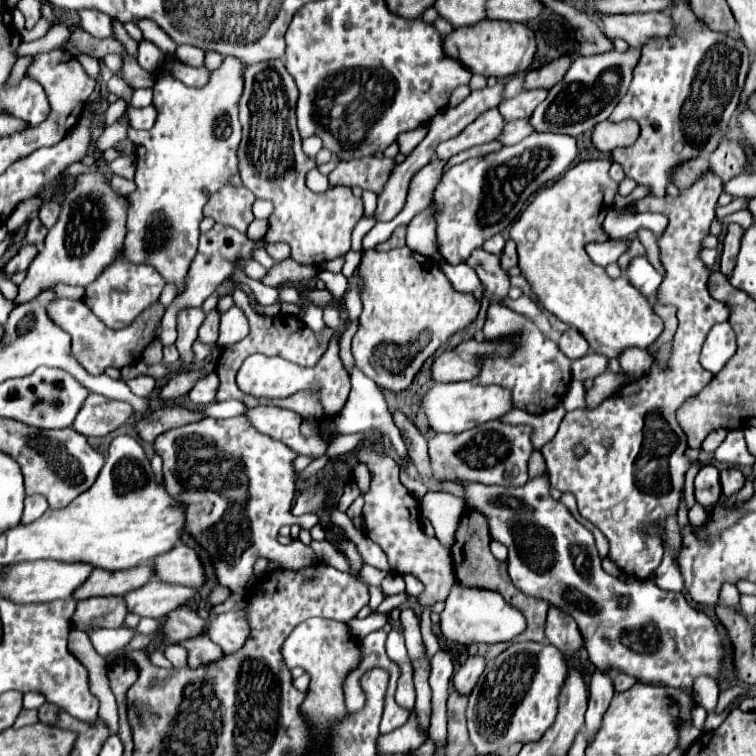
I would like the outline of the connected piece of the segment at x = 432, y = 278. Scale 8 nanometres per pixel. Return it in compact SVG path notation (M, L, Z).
M406 246L388 250L388 252L378 252L378 250L364 252L358 272L364 282L360 292L364 310L360 314L358 332L352 338L352 356L356 360L356 366L368 378L372 378L382 390L400 392L408 388L416 372L426 362L426 358L430 358L452 334L466 328L478 316L478 310L480 310L478 298L474 298L472 294L462 294L454 290L450 280L444 276L440 266L432 258L420 256L418 252L412 252Z

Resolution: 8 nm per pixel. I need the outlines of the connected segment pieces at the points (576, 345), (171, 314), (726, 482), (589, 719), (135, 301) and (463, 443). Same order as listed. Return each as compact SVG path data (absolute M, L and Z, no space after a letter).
M568 328L568 330L562 334L562 338L560 338L560 342L558 342L558 348L560 348L566 356L570 356L572 360L588 354L588 342L586 342L584 338L580 338L580 334L578 334L574 328Z
M214 224L206 234L200 236L200 248L196 258L190 264L190 270L186 274L186 286L184 292L177 296L171 305L165 310L161 320L161 333L159 340L163 346L172 345L177 339L176 317L180 310L187 308L196 308L202 306L202 302L214 294L216 286L226 280L236 268L234 268L234 260L236 258L250 258L250 250L256 244L252 240L248 240L246 234L236 232L232 226L224 226L224 224Z
M726 468L726 470L722 470L720 472L720 480L722 480L722 494L726 498L734 496L746 484L746 478L744 478L744 474L738 468Z
M596 668L590 678L588 692L590 692L590 698L588 698L588 710L586 710L586 732L592 738L592 732L596 732L596 728L600 726L600 720L614 696L614 684L610 680L610 674Z
M116 258L92 284L86 286L84 304L104 322L108 328L126 328L144 308L160 298L164 278L150 264L132 264L124 258Z
M498 420L480 424L460 434L436 434L428 440L432 476L436 480L464 480L500 486L524 486L528 482L528 458L532 454L532 428L526 424L510 426Z

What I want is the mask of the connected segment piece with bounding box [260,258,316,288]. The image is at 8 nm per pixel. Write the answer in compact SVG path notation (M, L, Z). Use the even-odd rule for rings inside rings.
M286 258L280 264L272 266L268 270L268 274L260 282L266 284L266 286L274 286L276 288L276 286L286 284L286 282L310 280L314 274L316 274L316 268L314 266L302 266L302 264L296 264L292 258Z

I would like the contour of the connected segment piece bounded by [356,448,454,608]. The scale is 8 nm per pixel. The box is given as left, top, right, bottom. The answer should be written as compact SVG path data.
M360 448L356 452L358 462L364 462L370 468L372 484L370 492L364 496L364 534L372 538L388 556L388 564L394 572L410 572L422 584L424 592L418 596L422 608L434 606L436 602L446 600L454 576L452 576L452 558L450 552L437 539L430 539L420 528L420 510L418 500L402 486L398 480L398 464L390 456L374 454L370 448Z

